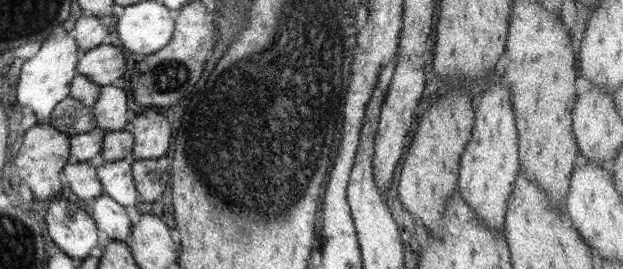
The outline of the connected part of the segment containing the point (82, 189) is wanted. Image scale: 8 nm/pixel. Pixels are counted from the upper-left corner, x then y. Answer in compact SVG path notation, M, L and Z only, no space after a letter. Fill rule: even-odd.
M70 160L62 173L68 178L68 187L85 202L91 202L104 193L97 175L98 161L76 162Z

